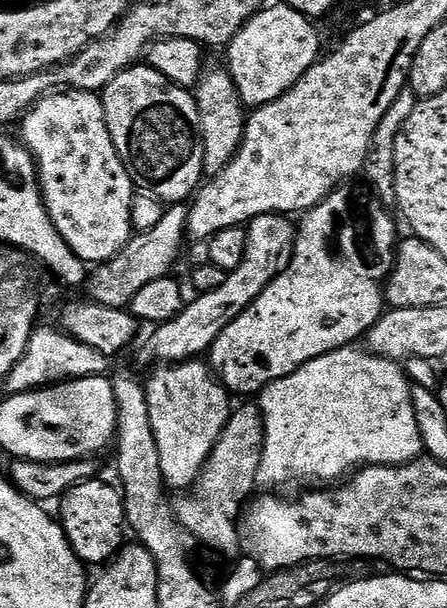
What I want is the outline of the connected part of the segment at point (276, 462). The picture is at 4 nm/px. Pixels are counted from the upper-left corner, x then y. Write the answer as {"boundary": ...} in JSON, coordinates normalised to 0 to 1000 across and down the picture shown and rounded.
{"boundary":[[[781,567],[729,581],[579,645],[577,668],[591,688],[591,737],[573,793],[584,803],[626,804],[617,801],[644,801],[651,794],[743,798],[808,768],[897,768],[942,753],[949,734],[935,712],[935,691],[926,686],[924,632],[904,615],[902,602],[801,572]]]}

